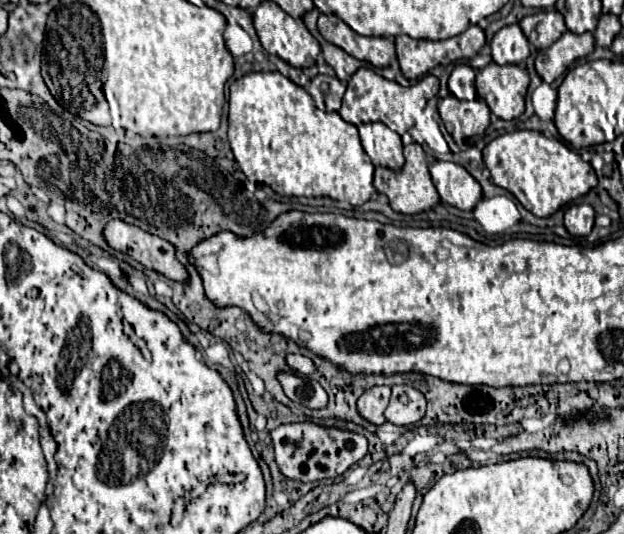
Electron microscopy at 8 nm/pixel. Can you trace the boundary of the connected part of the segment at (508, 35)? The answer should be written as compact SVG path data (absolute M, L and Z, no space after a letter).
M505 25L491 39L491 57L497 65L517 65L529 57L529 41L519 25Z

